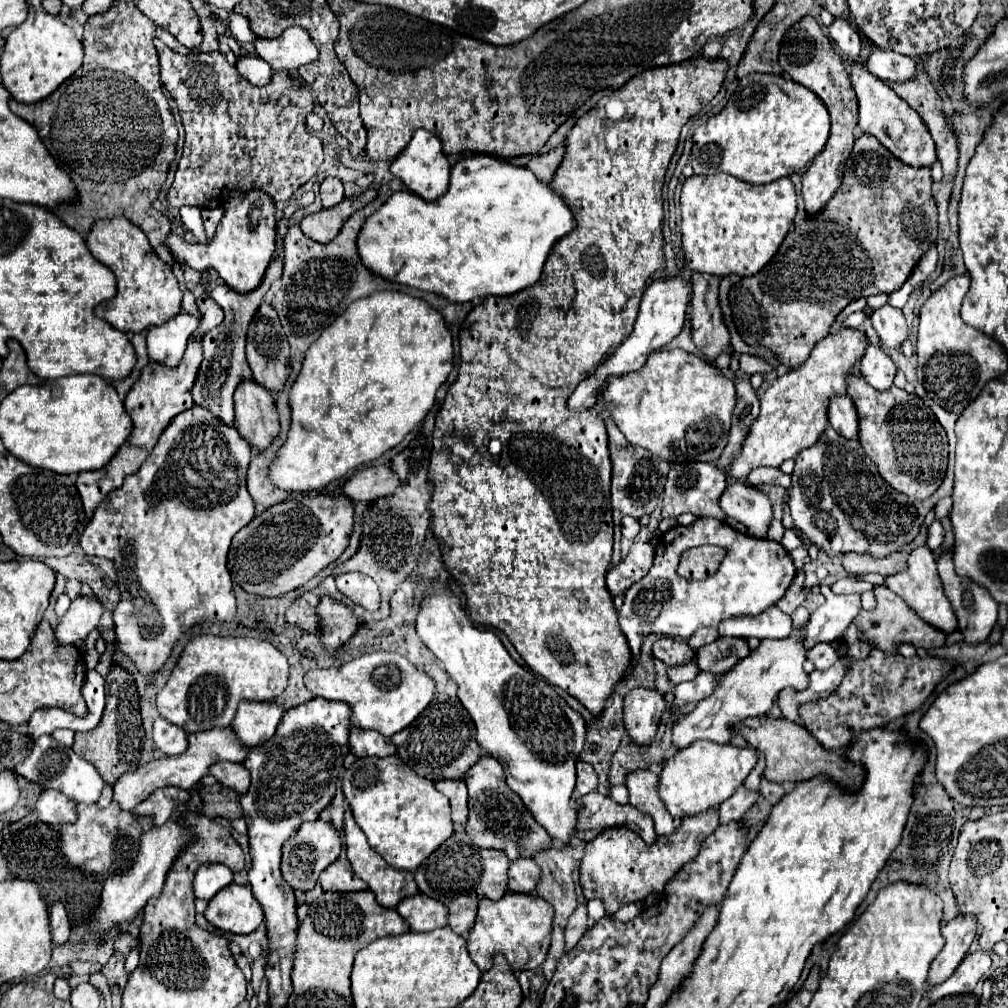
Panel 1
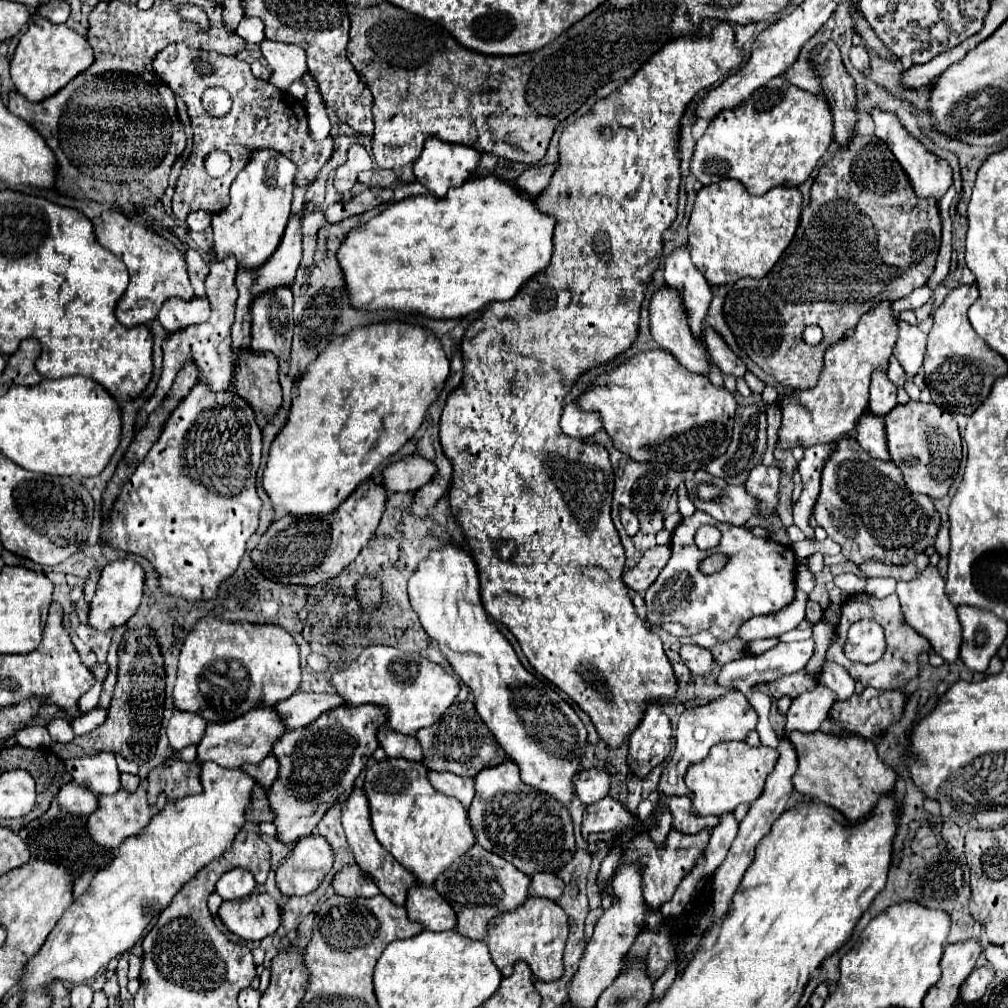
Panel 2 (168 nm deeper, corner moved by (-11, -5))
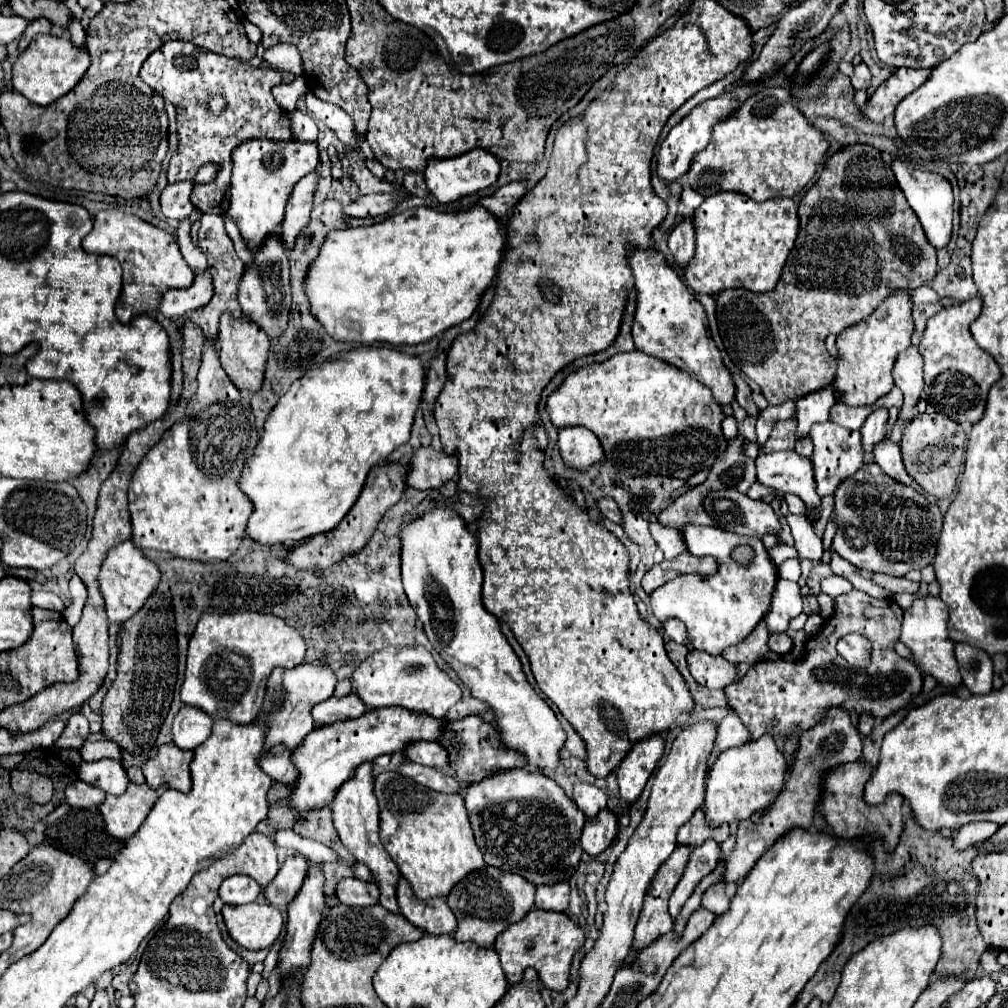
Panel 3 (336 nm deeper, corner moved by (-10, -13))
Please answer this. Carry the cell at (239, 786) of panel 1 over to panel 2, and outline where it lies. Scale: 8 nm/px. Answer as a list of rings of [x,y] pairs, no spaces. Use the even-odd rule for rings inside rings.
[[[267,755],[267,757],[265,757],[261,763],[257,763],[257,765],[245,763],[243,769],[245,769],[251,777],[255,777],[255,781],[257,781],[261,787],[269,789],[269,785],[273,785],[273,781],[277,779],[279,761],[277,761],[273,755]]]

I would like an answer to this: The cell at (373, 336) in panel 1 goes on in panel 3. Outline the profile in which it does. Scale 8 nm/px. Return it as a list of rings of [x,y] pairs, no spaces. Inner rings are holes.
[[[386,347],[350,349],[350,351],[344,351],[344,353],[338,353],[336,357],[332,357],[332,361],[326,361],[320,369],[306,371],[300,379],[294,381],[284,397],[280,397],[278,405],[270,411],[266,425],[264,425],[264,437],[260,439],[254,455],[244,465],[244,473],[242,473],[238,487],[250,497],[250,501],[256,507],[250,521],[248,521],[246,535],[252,537],[254,541],[258,541],[260,545],[280,545],[280,543],[286,543],[286,541],[300,541],[300,539],[306,539],[306,537],[334,529],[344,519],[344,515],[350,511],[350,507],[356,503],[356,499],[358,499],[358,495],[364,487],[364,481],[368,477],[368,471],[374,465],[382,463],[394,449],[398,449],[400,445],[404,445],[410,439],[414,413],[420,405],[420,397],[424,393],[424,387],[426,387],[426,369],[424,369],[420,357],[398,351],[398,349],[386,349]]]

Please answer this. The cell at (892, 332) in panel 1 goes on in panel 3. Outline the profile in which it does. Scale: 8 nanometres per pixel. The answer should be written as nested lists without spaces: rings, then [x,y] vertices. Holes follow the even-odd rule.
[[[910,345],[904,353],[900,353],[900,357],[896,357],[896,365],[892,373],[894,373],[894,383],[904,393],[904,405],[900,407],[900,419],[904,423],[912,419],[912,407],[916,405],[924,387],[922,365],[924,365],[924,359],[920,357],[920,351],[916,345]]]

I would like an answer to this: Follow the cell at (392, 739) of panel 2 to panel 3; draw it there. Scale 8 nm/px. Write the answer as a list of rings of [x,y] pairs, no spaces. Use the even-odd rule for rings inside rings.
[[[412,741],[412,745],[404,747],[404,759],[436,769],[448,765],[448,753],[436,741]]]

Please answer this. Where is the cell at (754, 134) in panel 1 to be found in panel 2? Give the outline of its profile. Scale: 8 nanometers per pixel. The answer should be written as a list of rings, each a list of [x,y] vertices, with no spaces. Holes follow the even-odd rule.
[[[775,77],[773,81],[769,81],[769,85],[765,85],[765,89],[753,93],[753,97],[745,101],[741,109],[727,109],[709,123],[705,135],[695,143],[691,173],[703,185],[711,185],[721,179],[739,179],[751,195],[763,195],[779,185],[799,187],[801,183],[807,181],[807,177],[811,175],[817,161],[831,145],[831,141],[833,141],[833,115],[825,97],[803,91],[785,81],[783,77]]]

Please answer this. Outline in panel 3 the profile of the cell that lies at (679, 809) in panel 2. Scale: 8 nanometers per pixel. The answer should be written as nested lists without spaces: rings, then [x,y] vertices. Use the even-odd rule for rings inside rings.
[[[696,809],[696,813],[692,815],[692,819],[684,827],[680,827],[680,831],[678,831],[678,843],[680,845],[688,845],[688,847],[698,847],[706,839],[714,839],[714,841],[722,843],[724,839],[728,839],[728,835],[730,835],[730,827],[726,823],[714,829],[714,827],[710,827],[704,821],[704,811]]]

